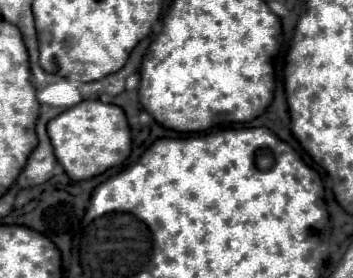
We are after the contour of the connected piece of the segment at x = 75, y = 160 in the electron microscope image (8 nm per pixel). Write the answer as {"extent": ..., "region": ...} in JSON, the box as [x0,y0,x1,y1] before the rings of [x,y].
{"extent":[47,100,131,180],"region":[[[83,100],[77,106],[61,112],[47,124],[55,158],[65,168],[71,180],[87,180],[119,166],[131,152],[131,132],[123,108],[103,104],[100,100]]]}

